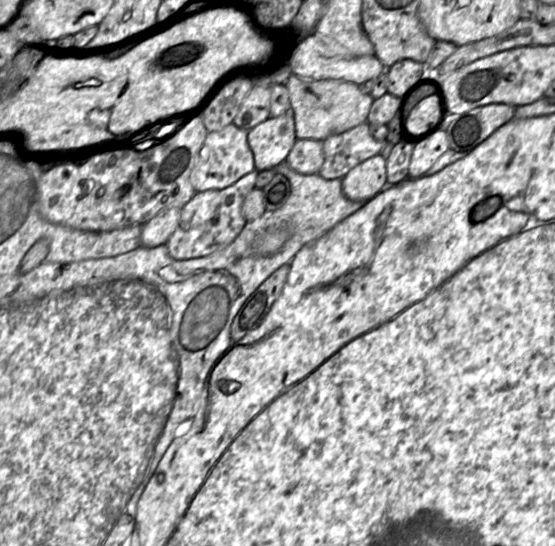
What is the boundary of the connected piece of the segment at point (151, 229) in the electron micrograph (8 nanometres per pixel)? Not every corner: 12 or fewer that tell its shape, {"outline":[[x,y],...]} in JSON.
{"outline":[[168,208],[142,225],[141,246],[166,244],[182,208]]}

